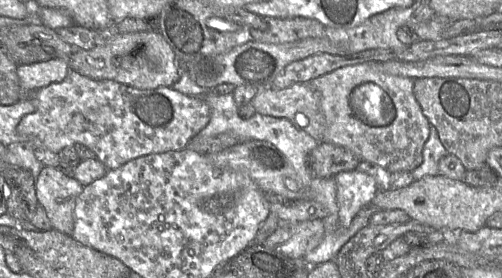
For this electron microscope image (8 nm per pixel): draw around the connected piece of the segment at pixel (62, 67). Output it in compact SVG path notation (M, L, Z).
M55 58L48 61L17 66L17 75L21 88L21 99L51 83L61 82L70 71L68 60Z

